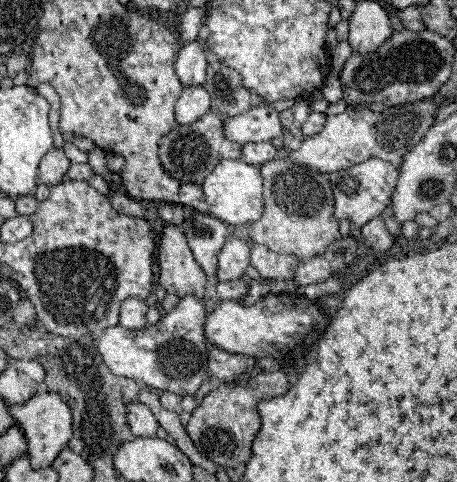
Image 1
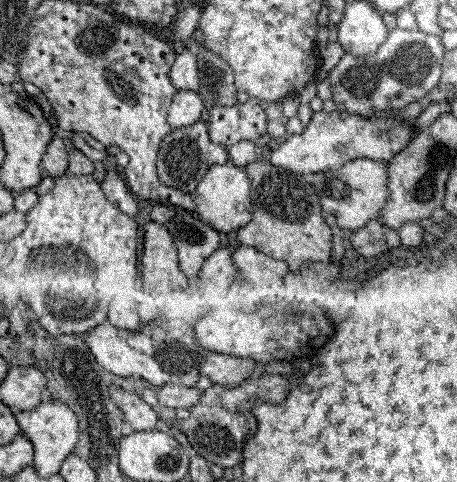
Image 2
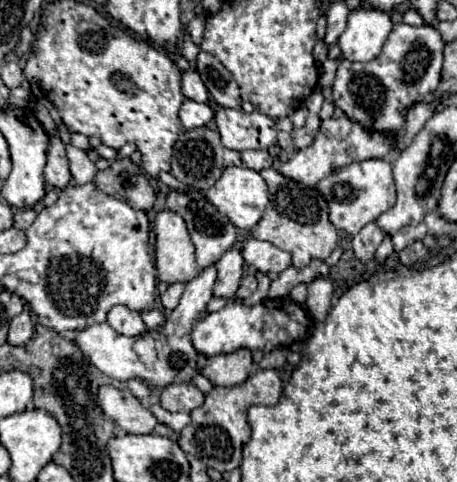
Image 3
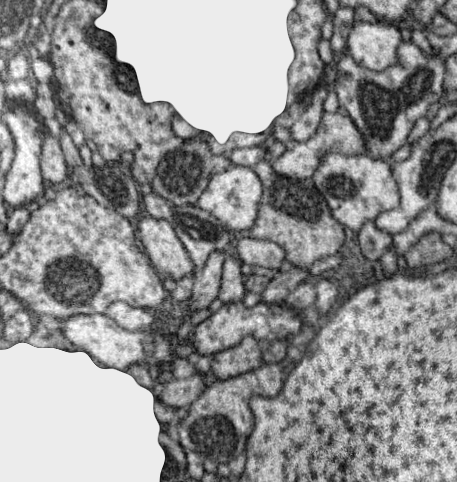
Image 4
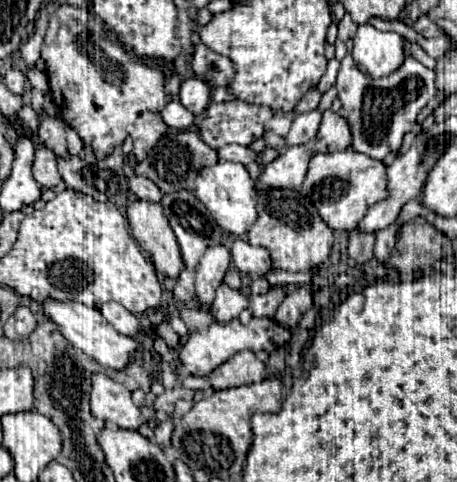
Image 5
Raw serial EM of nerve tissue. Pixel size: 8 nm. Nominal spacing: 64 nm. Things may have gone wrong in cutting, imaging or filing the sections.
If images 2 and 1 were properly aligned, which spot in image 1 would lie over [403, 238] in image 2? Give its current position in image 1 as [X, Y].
[404, 234]

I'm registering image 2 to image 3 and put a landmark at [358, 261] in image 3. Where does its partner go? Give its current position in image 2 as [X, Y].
[360, 262]

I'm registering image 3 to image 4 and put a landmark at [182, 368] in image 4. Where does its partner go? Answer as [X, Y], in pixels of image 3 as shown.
[177, 374]

